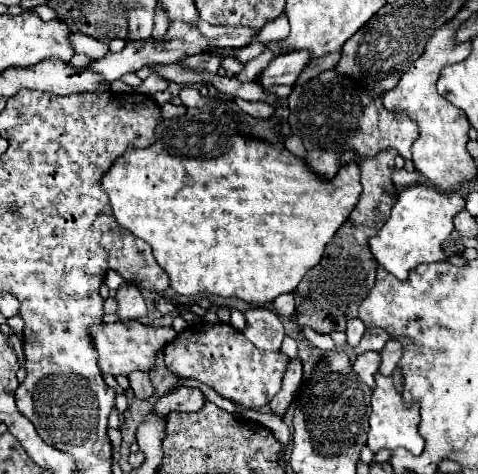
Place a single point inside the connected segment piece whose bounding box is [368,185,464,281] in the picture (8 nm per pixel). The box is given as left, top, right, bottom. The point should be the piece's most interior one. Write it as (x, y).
(421, 219)

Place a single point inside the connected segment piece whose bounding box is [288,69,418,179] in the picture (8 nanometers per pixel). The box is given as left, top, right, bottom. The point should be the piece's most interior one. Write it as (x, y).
(332, 115)

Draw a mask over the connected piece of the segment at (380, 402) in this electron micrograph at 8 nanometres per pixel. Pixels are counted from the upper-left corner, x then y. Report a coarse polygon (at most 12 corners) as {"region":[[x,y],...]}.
{"region":[[374,375],[372,453],[424,449],[418,409],[404,407],[392,377]]}

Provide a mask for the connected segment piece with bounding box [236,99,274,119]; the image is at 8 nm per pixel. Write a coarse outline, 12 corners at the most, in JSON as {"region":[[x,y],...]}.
{"region":[[236,99],[240,109],[264,119],[274,113],[270,105]]}

